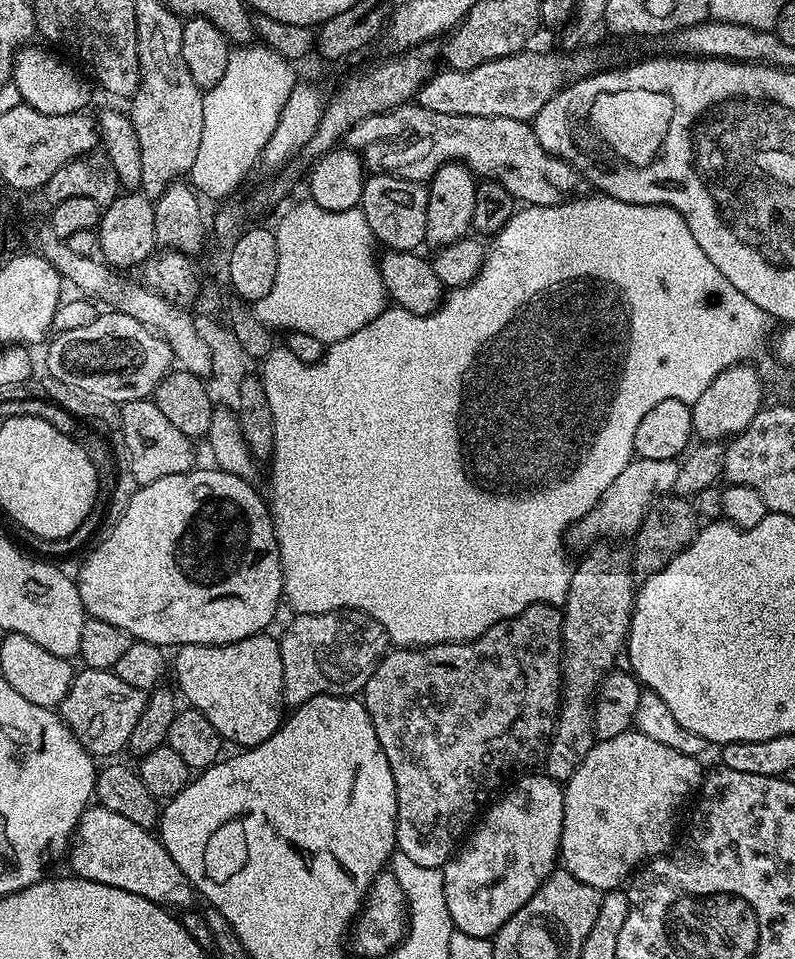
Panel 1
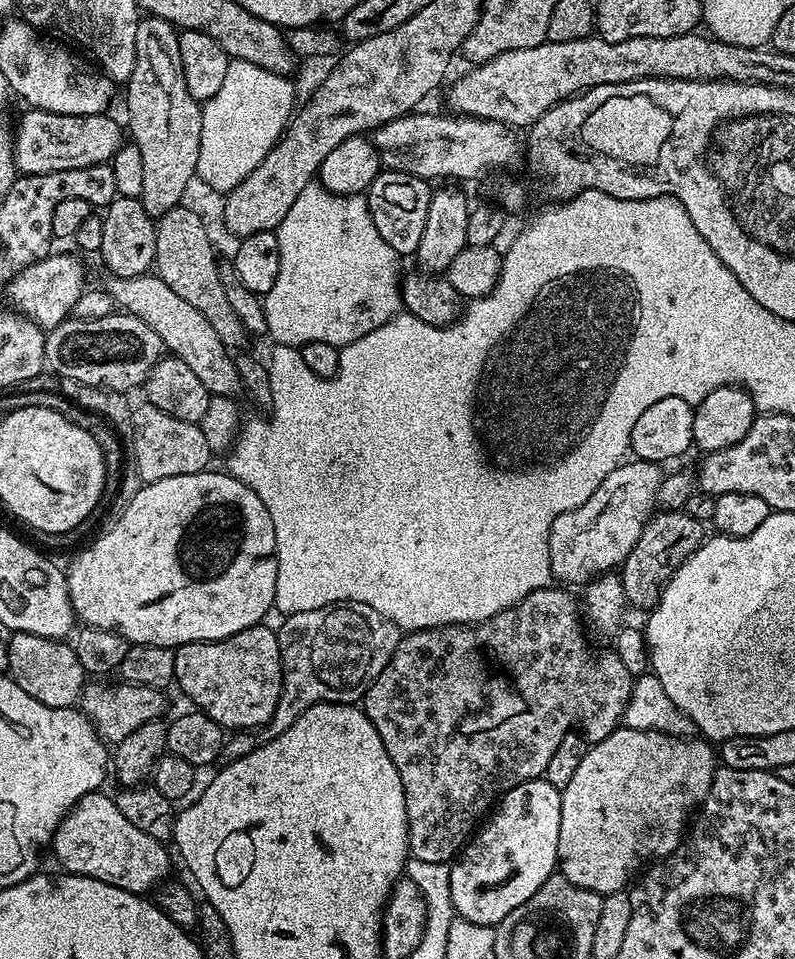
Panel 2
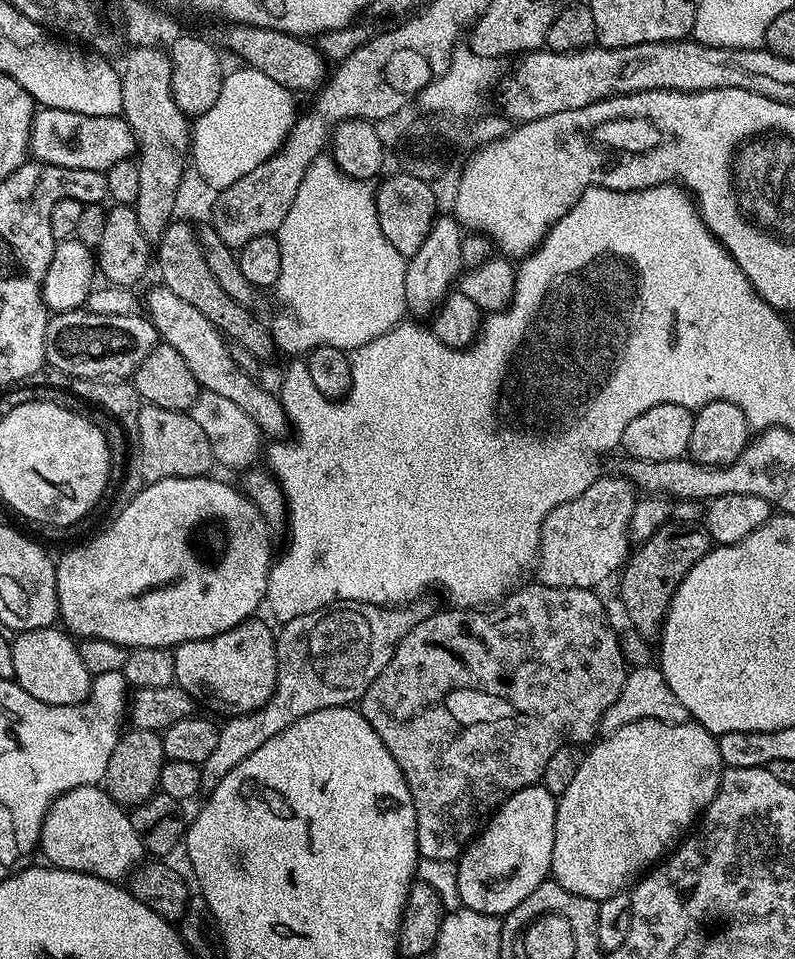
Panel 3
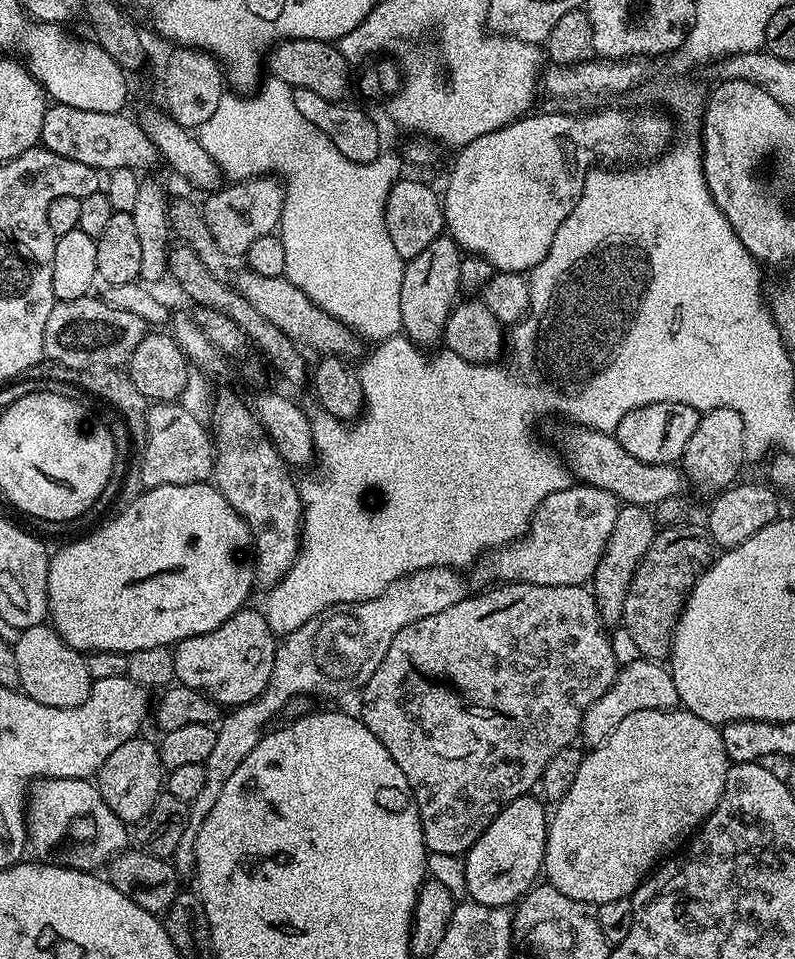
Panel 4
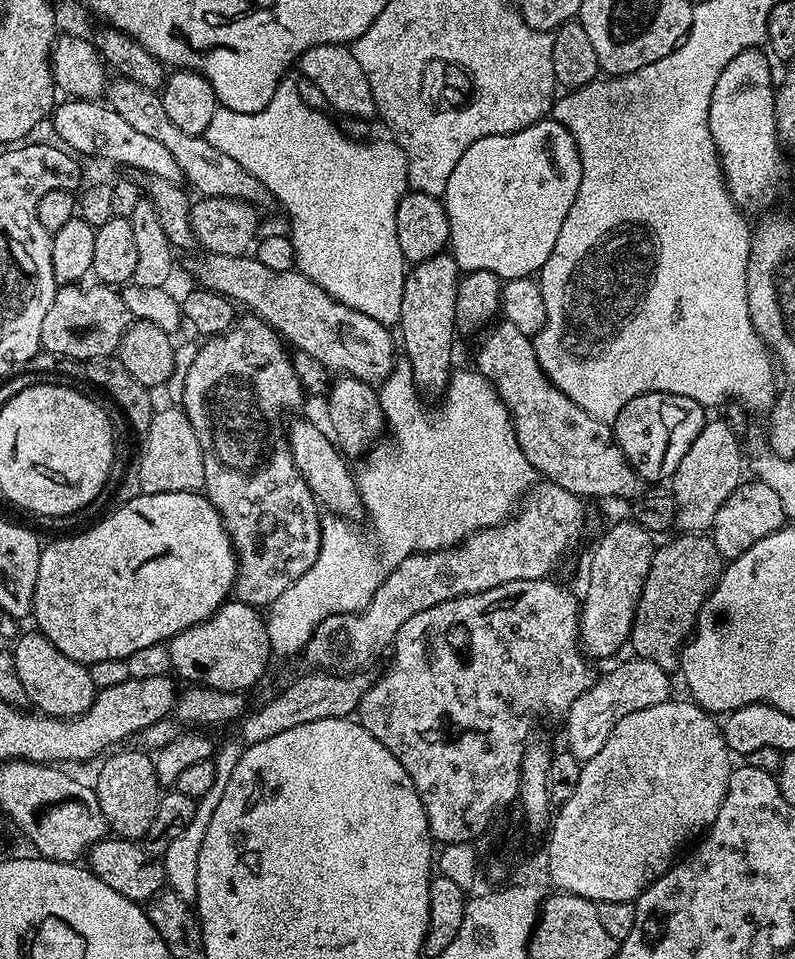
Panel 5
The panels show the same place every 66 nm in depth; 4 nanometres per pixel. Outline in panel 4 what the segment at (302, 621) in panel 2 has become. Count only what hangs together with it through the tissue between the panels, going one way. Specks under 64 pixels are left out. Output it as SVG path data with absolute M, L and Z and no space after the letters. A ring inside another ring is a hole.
M423 568L412 572L393 582L383 594L372 600L325 608L277 643L274 670L270 674L266 690L262 690L262 694L258 694L258 698L250 702L235 705L229 711L232 713L229 716L227 713L219 721L210 758L203 762L206 783L198 793L198 798L192 800L188 810L186 834L182 834L182 842L178 842L174 857L177 872L195 873L196 839L202 822L206 822L206 814L210 814L214 802L218 802L218 794L222 794L222 786L230 779L230 774L234 774L234 770L242 766L246 754L250 754L250 750L258 746L261 736L265 735L269 727L267 724L288 703L289 707L301 698L344 696L355 688L356 691L363 689L374 670L382 666L382 658L386 658L386 650L390 650L390 642L394 642L394 634L398 634L398 630L406 630L406 626L430 614L447 610L469 595L470 588L464 585L460 576L463 575L454 568Z

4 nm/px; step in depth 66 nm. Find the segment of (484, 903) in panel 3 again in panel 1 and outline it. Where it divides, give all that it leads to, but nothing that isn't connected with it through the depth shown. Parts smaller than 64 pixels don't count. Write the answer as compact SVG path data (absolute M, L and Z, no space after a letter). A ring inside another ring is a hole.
M536 774L521 775L512 789L483 813L474 831L442 869L446 906L450 906L452 927L457 932L495 937L498 929L530 902L538 886L557 867L564 790L546 774L532 775Z

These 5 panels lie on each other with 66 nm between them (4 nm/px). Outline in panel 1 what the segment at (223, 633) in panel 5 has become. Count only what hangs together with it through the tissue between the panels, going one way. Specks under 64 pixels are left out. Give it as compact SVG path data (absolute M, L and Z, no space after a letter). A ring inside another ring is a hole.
M272 634L229 644L185 644L177 647L176 680L187 703L218 730L221 741L253 748L270 738L286 719L280 641Z

